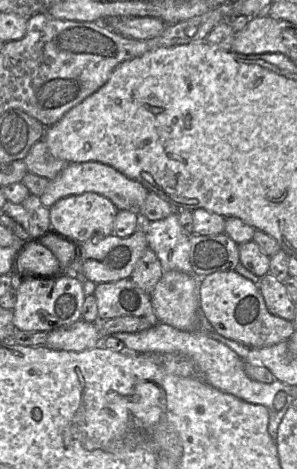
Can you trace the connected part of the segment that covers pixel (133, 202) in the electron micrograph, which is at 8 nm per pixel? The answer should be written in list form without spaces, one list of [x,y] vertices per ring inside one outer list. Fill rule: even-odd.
[[[88,161],[68,163],[67,166],[48,182],[44,193],[39,197],[41,203],[50,208],[58,200],[71,196],[93,192],[108,198],[118,210],[138,212],[149,191],[139,182],[132,180],[109,165]]]

